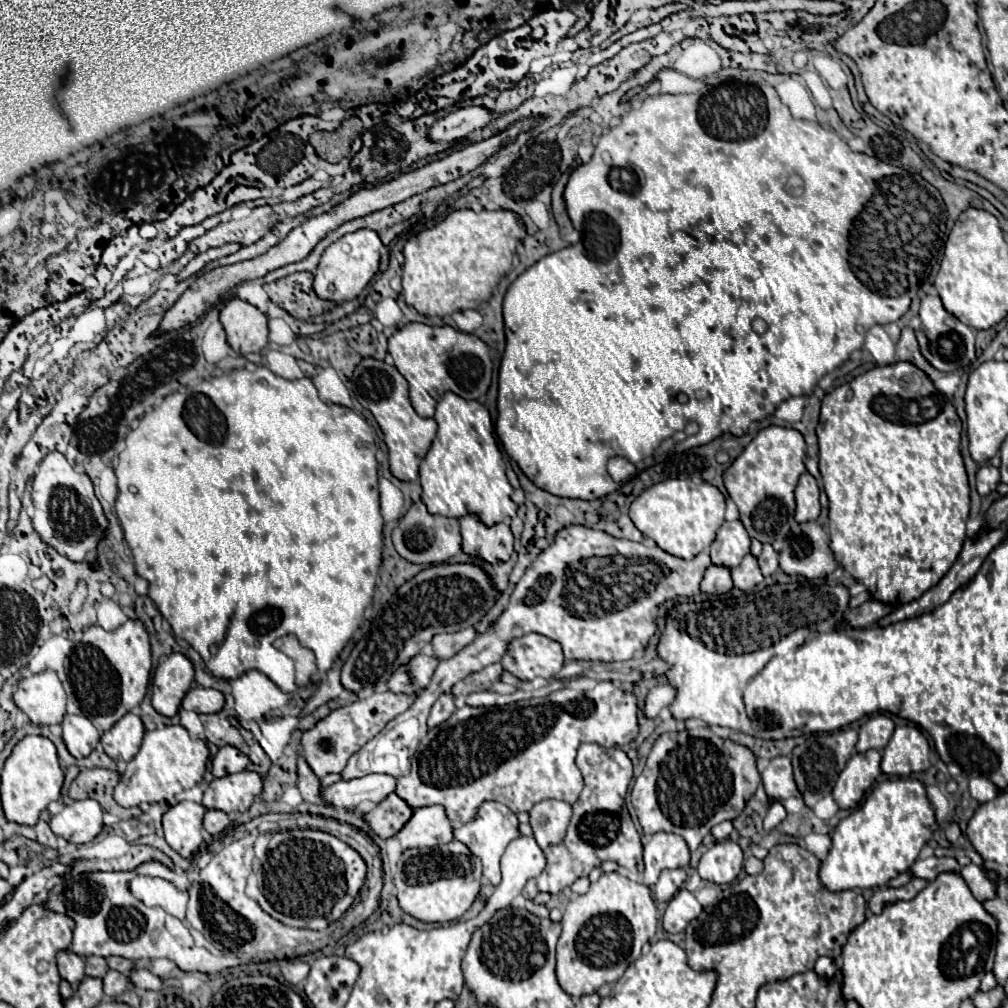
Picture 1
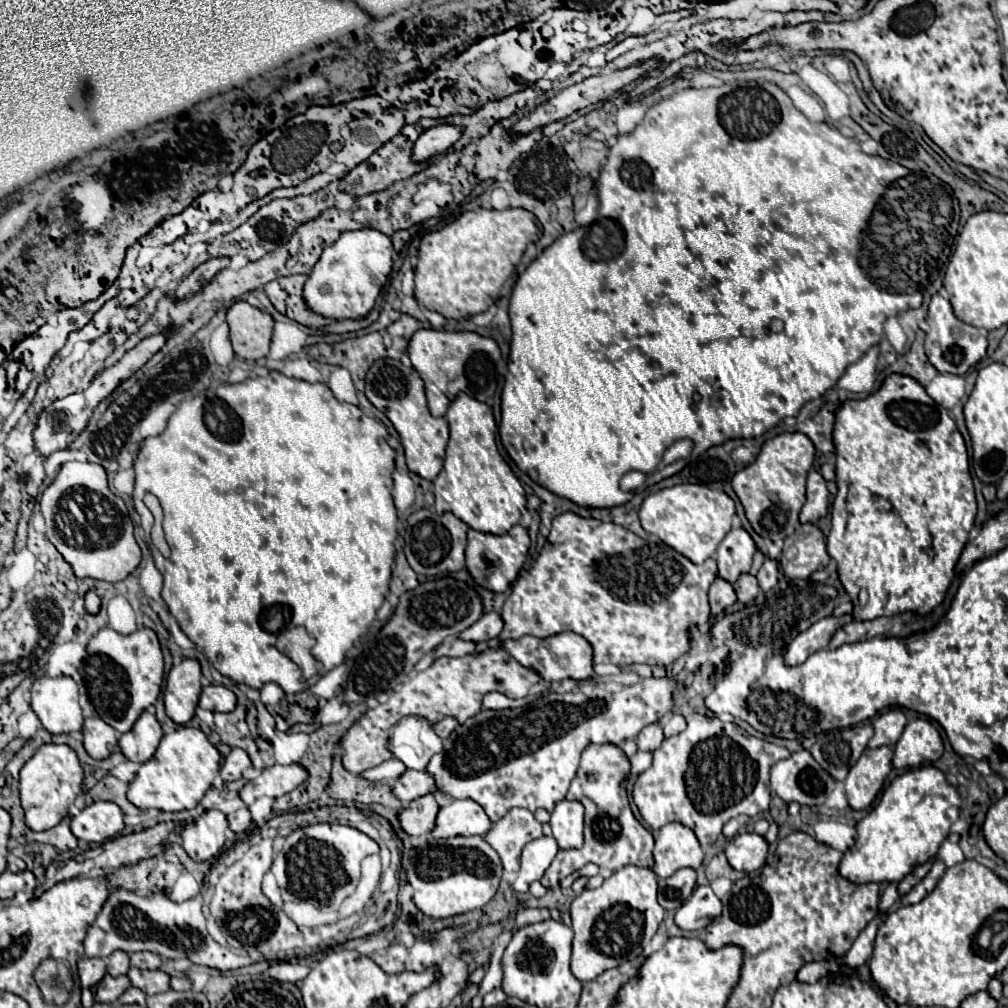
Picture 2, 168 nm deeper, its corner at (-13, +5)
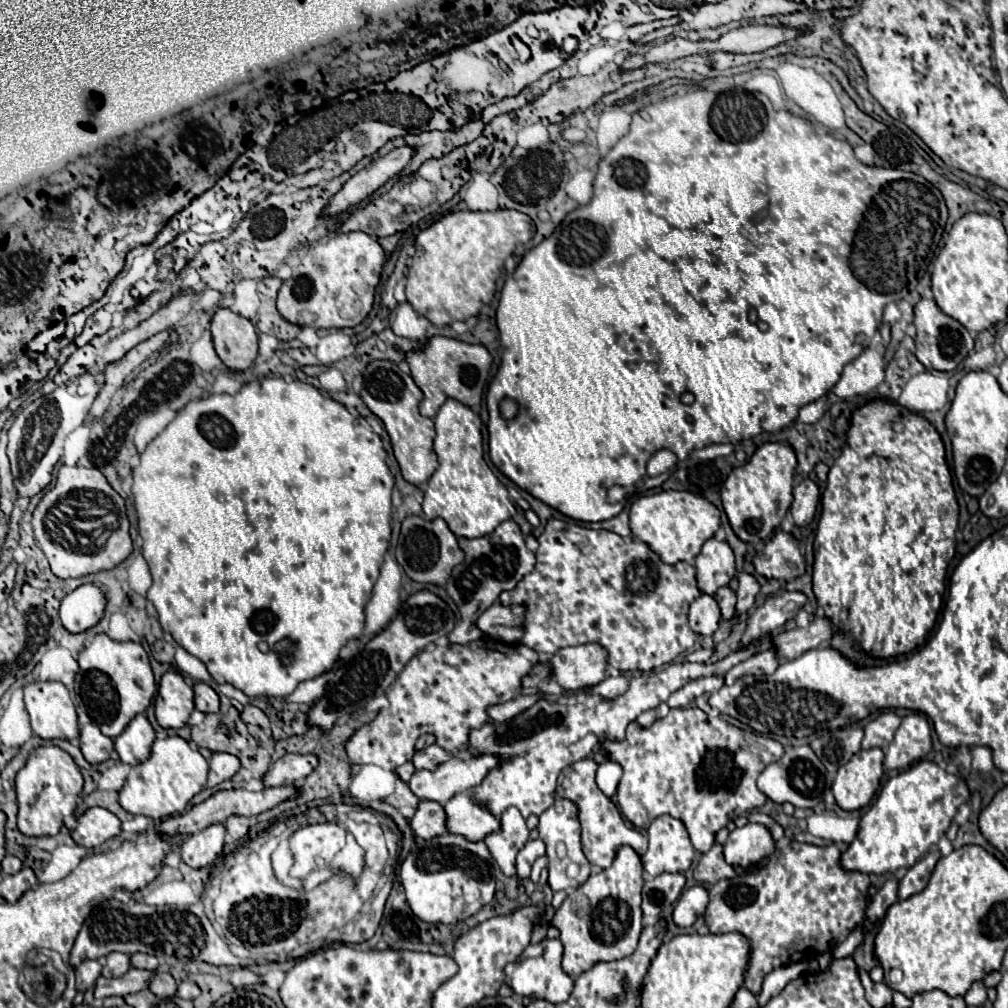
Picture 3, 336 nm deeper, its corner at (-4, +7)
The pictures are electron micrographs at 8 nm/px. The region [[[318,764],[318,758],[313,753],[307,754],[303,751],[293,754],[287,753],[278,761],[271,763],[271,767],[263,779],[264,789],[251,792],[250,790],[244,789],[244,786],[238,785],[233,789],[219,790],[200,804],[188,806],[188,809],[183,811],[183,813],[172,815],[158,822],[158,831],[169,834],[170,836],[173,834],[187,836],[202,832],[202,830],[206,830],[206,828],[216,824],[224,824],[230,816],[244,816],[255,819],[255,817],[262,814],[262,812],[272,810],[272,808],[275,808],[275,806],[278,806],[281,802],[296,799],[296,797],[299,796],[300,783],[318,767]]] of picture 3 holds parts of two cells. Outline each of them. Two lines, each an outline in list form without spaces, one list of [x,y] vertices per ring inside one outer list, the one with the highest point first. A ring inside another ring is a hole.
[[[303,751],[287,753],[278,761],[271,763],[263,784],[265,787],[300,785],[318,767],[318,764],[318,758],[313,753],[307,754]]]
[[[290,784],[278,787],[265,787],[264,789],[254,792],[244,789],[244,786],[238,785],[233,789],[222,789],[215,794],[212,794],[210,798],[202,801],[198,805],[190,805],[188,809],[179,813],[179,815],[172,815],[163,821],[158,822],[158,831],[164,834],[182,834],[191,835],[197,832],[202,832],[208,827],[212,827],[216,824],[224,824],[226,819],[230,816],[244,816],[251,819],[255,819],[256,816],[266,812],[267,810],[272,810],[275,806],[278,806],[281,802],[292,801],[299,796],[299,785]]]

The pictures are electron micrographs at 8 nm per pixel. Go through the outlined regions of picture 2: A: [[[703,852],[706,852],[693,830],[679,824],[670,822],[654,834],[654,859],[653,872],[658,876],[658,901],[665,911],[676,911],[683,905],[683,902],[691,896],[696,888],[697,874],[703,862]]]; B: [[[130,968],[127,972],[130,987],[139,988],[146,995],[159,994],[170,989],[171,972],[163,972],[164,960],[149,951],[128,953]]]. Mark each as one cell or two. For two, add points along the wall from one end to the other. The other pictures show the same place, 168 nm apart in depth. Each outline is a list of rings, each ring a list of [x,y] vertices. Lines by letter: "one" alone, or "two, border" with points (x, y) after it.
A: two, border (698, 870), (688, 866), (680, 867), (668, 877), (658, 879)
B: two, border (130, 967), (146, 969), (162, 968)

